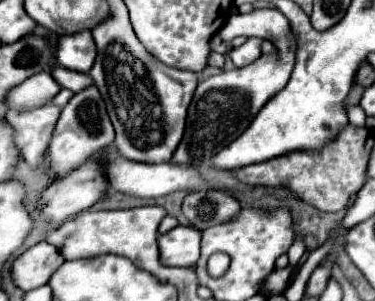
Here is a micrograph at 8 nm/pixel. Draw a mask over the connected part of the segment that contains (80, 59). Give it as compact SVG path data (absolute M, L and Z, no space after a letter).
M80 30L76 34L62 34L56 42L56 62L58 66L88 72L96 58L96 46L90 30Z

